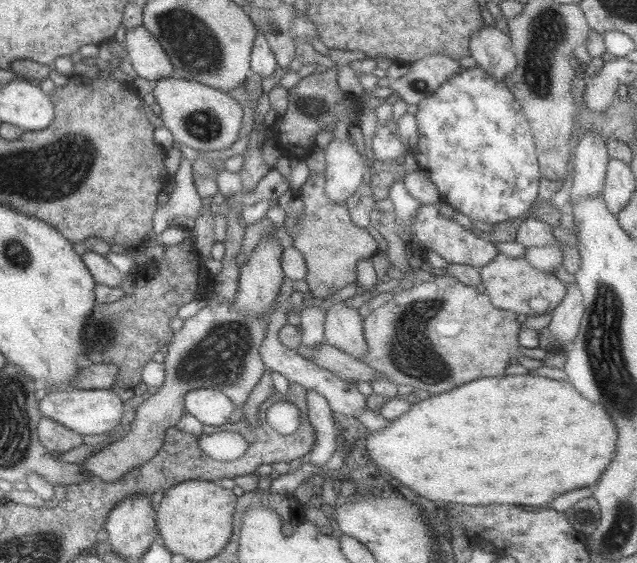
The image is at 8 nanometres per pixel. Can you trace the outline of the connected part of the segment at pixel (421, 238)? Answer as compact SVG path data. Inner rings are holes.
M421 204L417 216L413 218L413 224L409 226L411 238L409 244L415 240L415 244L419 244L428 250L440 254L448 263L464 264L469 266L483 267L489 264L499 254L499 250L495 243L492 243L487 238L474 231L463 228L454 218L449 219L439 213L439 208L436 205Z

